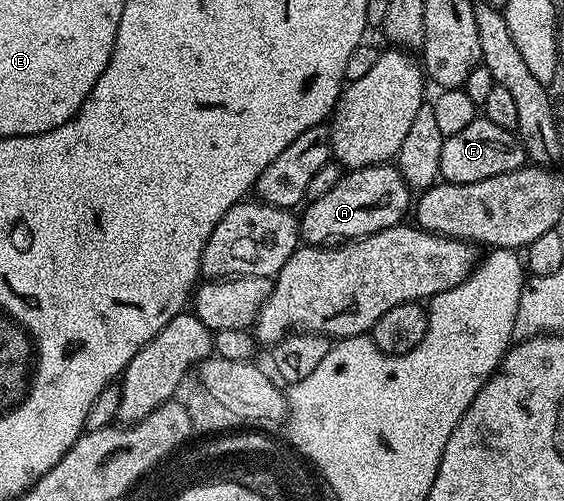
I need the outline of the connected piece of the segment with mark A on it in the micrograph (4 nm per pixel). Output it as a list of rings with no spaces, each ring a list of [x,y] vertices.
[[[391,162],[349,170],[341,174],[338,185],[334,185],[330,193],[311,200],[303,208],[304,215],[299,216],[300,238],[308,245],[332,245],[337,241],[365,239],[367,235],[397,226],[407,211],[409,214],[408,195],[407,181],[399,167]]]

